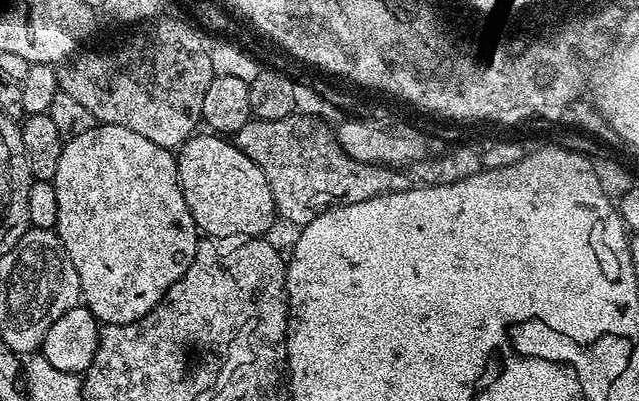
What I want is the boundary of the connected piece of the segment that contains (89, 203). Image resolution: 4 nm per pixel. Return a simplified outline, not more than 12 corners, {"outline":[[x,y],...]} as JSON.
{"outline":[[98,123],[65,141],[55,232],[100,324],[195,259],[170,150]]}

